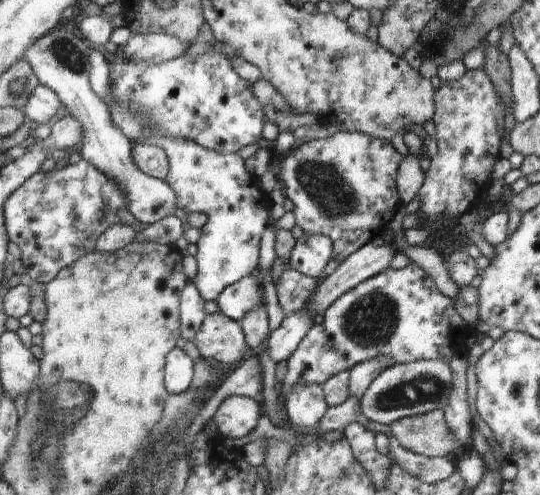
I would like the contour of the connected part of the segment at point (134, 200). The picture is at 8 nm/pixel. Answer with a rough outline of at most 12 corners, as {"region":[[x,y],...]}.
{"region":[[59,27],[21,56],[83,129],[85,161],[151,225],[176,195],[133,161],[90,88],[91,45]]}

